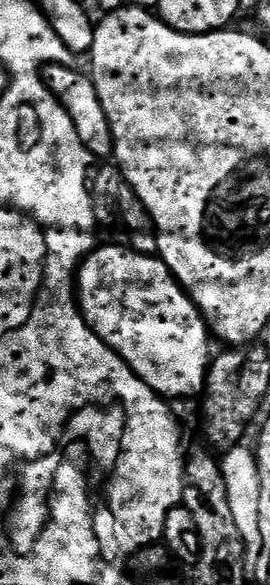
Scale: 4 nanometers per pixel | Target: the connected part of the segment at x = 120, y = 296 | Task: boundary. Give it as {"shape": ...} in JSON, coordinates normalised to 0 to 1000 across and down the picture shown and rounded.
{"shape":[[[448,415],[363,417],[344,431],[304,446],[300,458],[285,462],[278,499],[300,525],[300,535],[315,542],[319,552],[337,559],[337,566],[352,566],[352,573],[367,573],[367,579],[381,579],[381,586],[396,586],[396,593],[422,597],[485,627],[485,634],[500,634],[500,641],[515,648],[530,648],[530,655],[544,655],[544,662],[559,662],[611,682],[630,682],[626,679],[715,679],[726,672],[730,677],[756,674],[759,646],[774,641],[774,626],[781,622],[781,602],[774,603],[781,571],[774,559],[759,554],[759,545],[748,542],[726,518],[704,511],[696,501],[648,479],[641,465],[596,448],[593,438],[548,439],[526,432],[500,431],[489,422],[467,422]]]}

